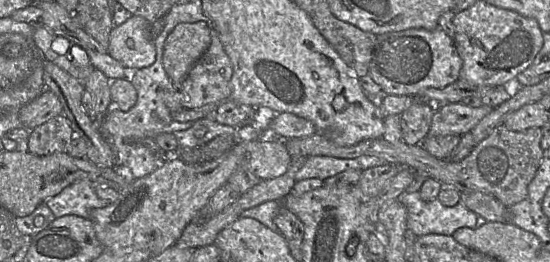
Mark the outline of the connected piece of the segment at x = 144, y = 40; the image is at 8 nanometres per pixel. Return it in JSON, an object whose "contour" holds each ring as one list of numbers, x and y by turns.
{"contour":[[132,16,115,26,110,34,108,53,128,71,154,64,156,48,151,23,141,16]]}

